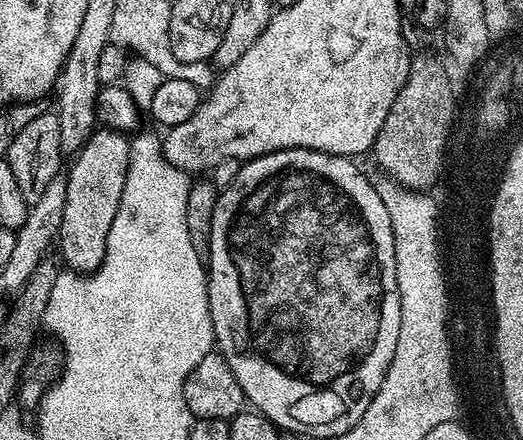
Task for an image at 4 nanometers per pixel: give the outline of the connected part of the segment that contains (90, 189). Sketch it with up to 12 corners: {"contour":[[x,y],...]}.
{"contour":[[97,128],[66,175],[60,253],[95,273],[118,215],[130,141]]}

